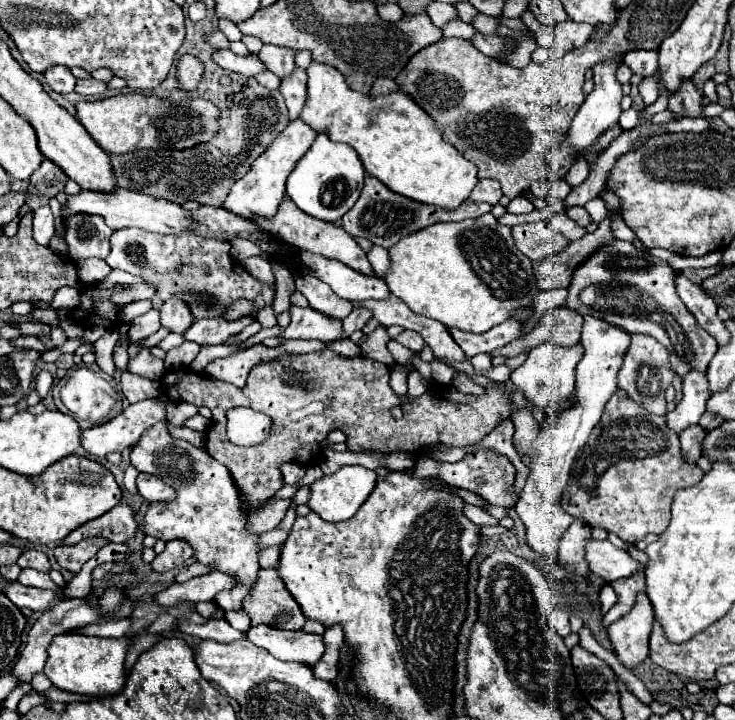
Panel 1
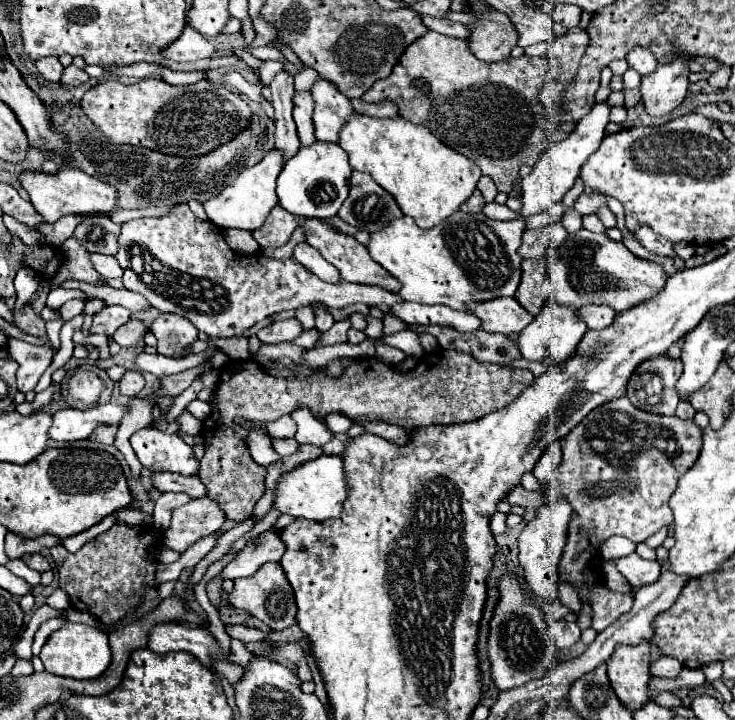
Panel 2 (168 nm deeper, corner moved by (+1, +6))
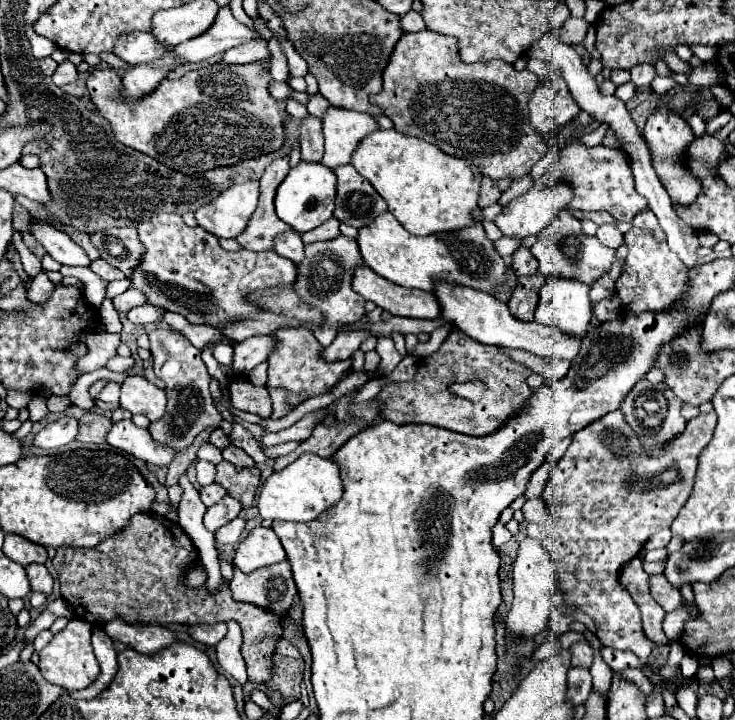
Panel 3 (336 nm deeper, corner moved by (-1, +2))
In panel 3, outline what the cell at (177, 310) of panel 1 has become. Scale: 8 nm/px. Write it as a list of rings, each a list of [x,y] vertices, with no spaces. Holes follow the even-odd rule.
[[[153,329],[149,331],[151,341],[151,355],[153,355],[153,371],[155,375],[165,383],[167,393],[167,413],[163,421],[151,423],[149,431],[155,437],[155,441],[171,445],[173,449],[187,449],[193,439],[207,427],[217,429],[223,421],[223,415],[213,403],[211,391],[209,391],[209,371],[201,359],[201,351],[193,347],[183,333],[175,329]]]

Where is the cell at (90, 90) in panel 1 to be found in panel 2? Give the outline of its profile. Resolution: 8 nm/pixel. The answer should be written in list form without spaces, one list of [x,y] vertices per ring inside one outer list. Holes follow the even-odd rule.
[[[75,65],[65,67],[63,73],[61,73],[61,83],[67,85],[67,87],[77,87],[77,85],[85,83],[87,79],[89,79],[89,75],[83,69],[77,69]]]

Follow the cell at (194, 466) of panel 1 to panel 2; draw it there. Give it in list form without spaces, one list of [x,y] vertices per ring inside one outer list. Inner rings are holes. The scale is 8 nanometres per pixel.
[[[145,427],[135,431],[129,441],[139,463],[149,471],[177,471],[181,475],[197,475],[199,471],[193,449],[177,433],[167,435]]]

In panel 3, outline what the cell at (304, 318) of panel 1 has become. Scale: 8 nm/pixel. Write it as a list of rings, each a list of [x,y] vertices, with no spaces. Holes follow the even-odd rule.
[[[257,335],[257,337],[249,337],[237,343],[233,371],[247,375],[255,365],[267,361],[267,357],[275,351],[275,345],[277,341],[271,335]]]

